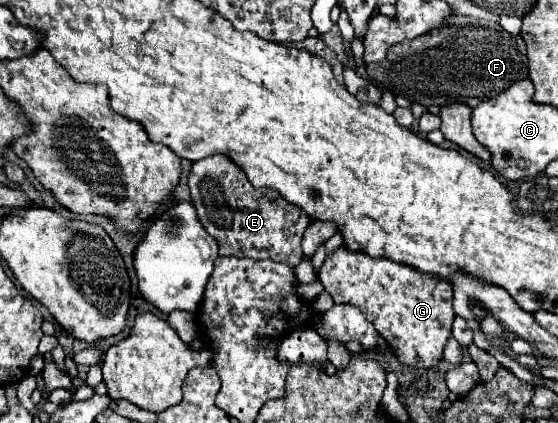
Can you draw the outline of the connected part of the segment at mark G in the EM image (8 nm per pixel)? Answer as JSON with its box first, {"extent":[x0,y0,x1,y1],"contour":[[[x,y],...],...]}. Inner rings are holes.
{"extent":[318,245,456,369],"contour":[[[344,245],[326,257],[318,271],[318,281],[332,295],[334,303],[358,305],[402,363],[422,369],[434,367],[442,359],[456,317],[452,309],[452,285],[448,281],[386,257],[370,257],[364,251],[354,253]]]}

